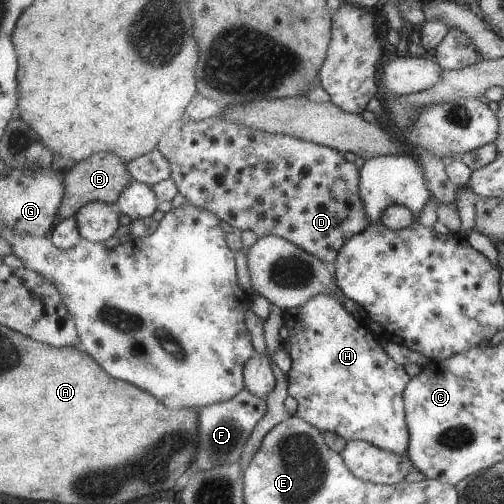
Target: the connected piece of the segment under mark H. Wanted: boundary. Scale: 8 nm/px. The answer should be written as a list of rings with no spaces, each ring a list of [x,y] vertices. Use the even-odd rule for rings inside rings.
[[[319,294],[303,307],[284,310],[283,320],[288,328],[288,337],[282,342],[282,348],[292,359],[292,367],[287,373],[287,395],[298,402],[296,416],[323,432],[339,434],[348,442],[369,442],[389,452],[407,456],[411,440],[403,394],[412,377],[403,365],[385,352],[368,326],[343,306],[343,300],[337,294]]]

